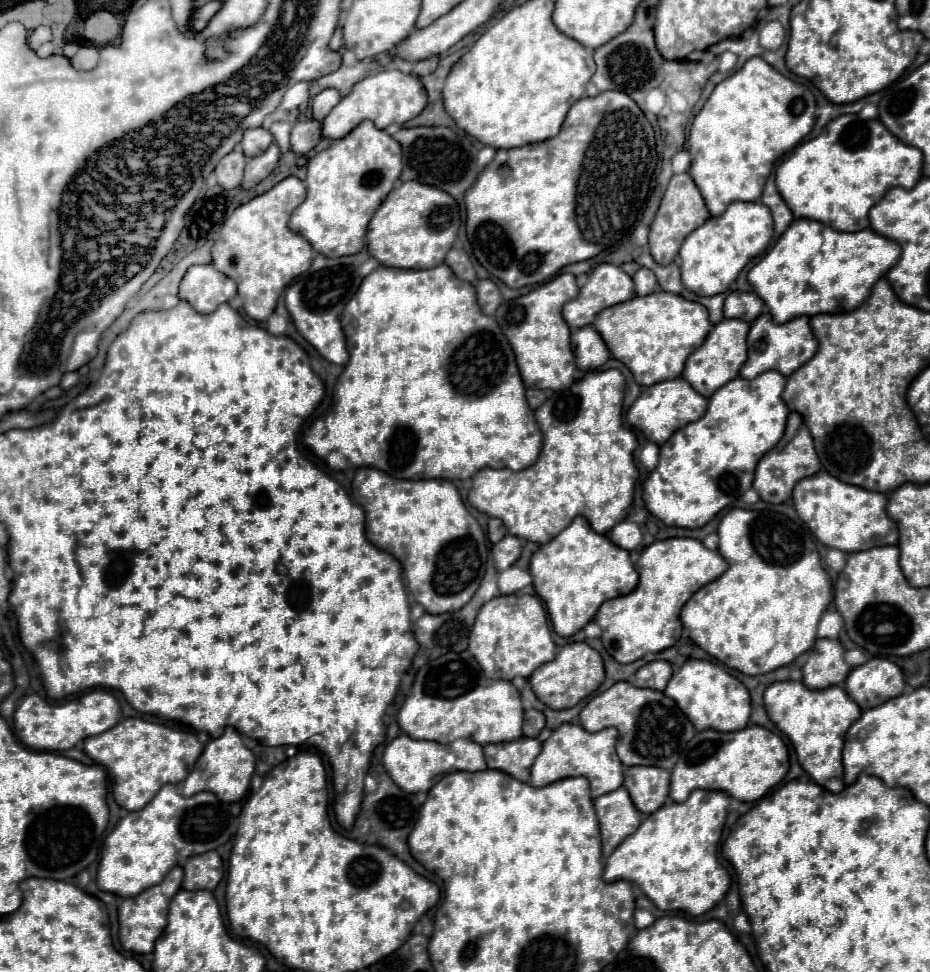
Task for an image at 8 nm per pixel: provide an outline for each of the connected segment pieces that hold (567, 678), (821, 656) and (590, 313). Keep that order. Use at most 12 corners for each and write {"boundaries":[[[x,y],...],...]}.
{"boundaries":[[[568,643],[530,677],[550,709],[574,707],[604,681],[602,657]],[[818,639],[802,667],[808,689],[842,685],[850,673],[838,639]],[[612,263],[588,275],[564,305],[570,327],[592,325],[602,309],[636,297],[632,277]]]}

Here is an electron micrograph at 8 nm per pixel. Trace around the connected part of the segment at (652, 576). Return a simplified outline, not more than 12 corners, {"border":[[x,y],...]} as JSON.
{"border":[[664,539],[640,581],[594,617],[618,663],[672,647],[680,609],[728,563],[696,539]]}

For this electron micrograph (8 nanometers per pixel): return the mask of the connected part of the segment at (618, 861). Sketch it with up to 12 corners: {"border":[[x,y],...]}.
{"border":[[696,789],[608,857],[662,911],[702,915],[728,891],[730,797]]}

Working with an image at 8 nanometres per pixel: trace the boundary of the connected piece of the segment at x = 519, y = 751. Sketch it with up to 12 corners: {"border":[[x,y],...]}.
{"border":[[538,739],[484,745],[488,769],[528,783]]}

